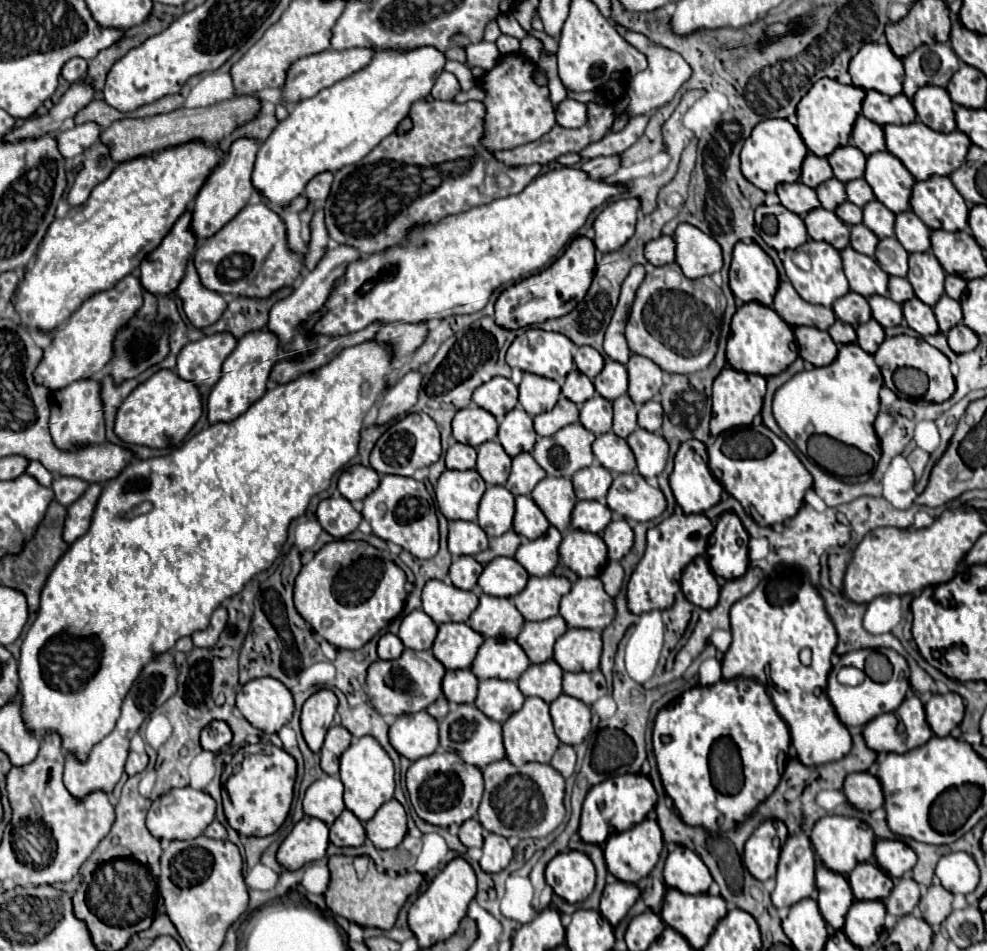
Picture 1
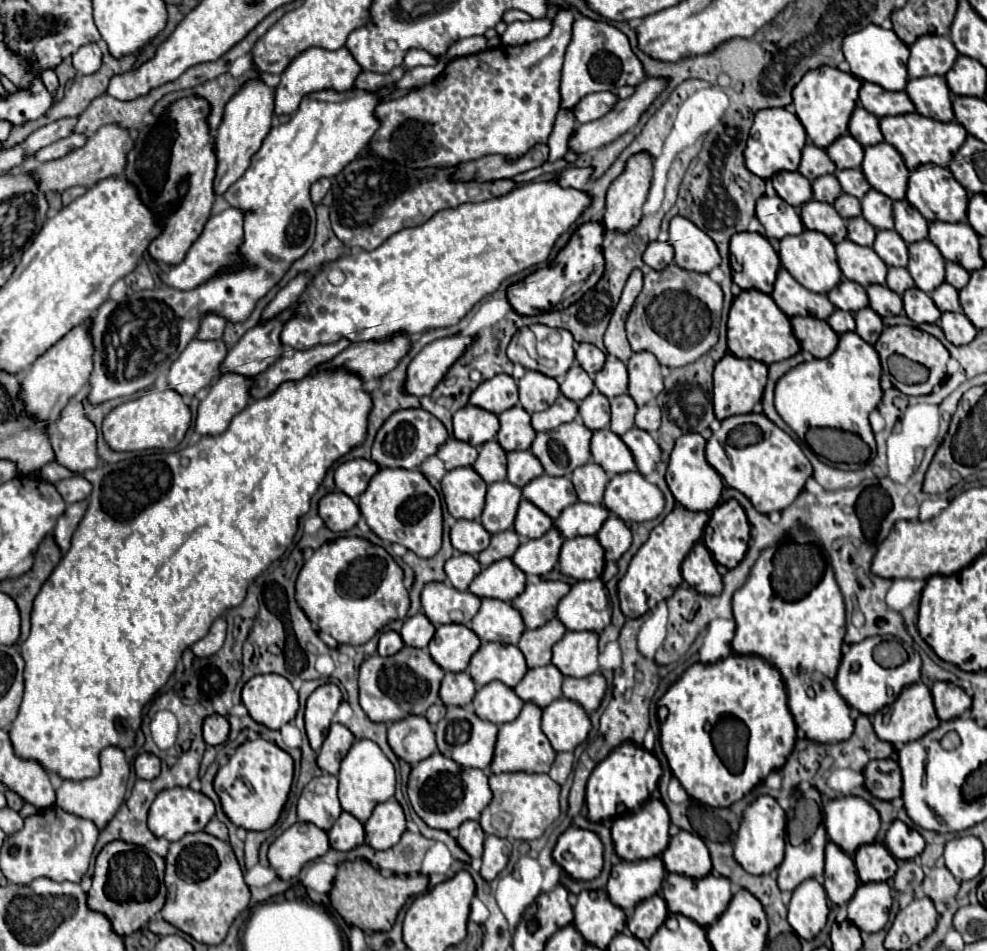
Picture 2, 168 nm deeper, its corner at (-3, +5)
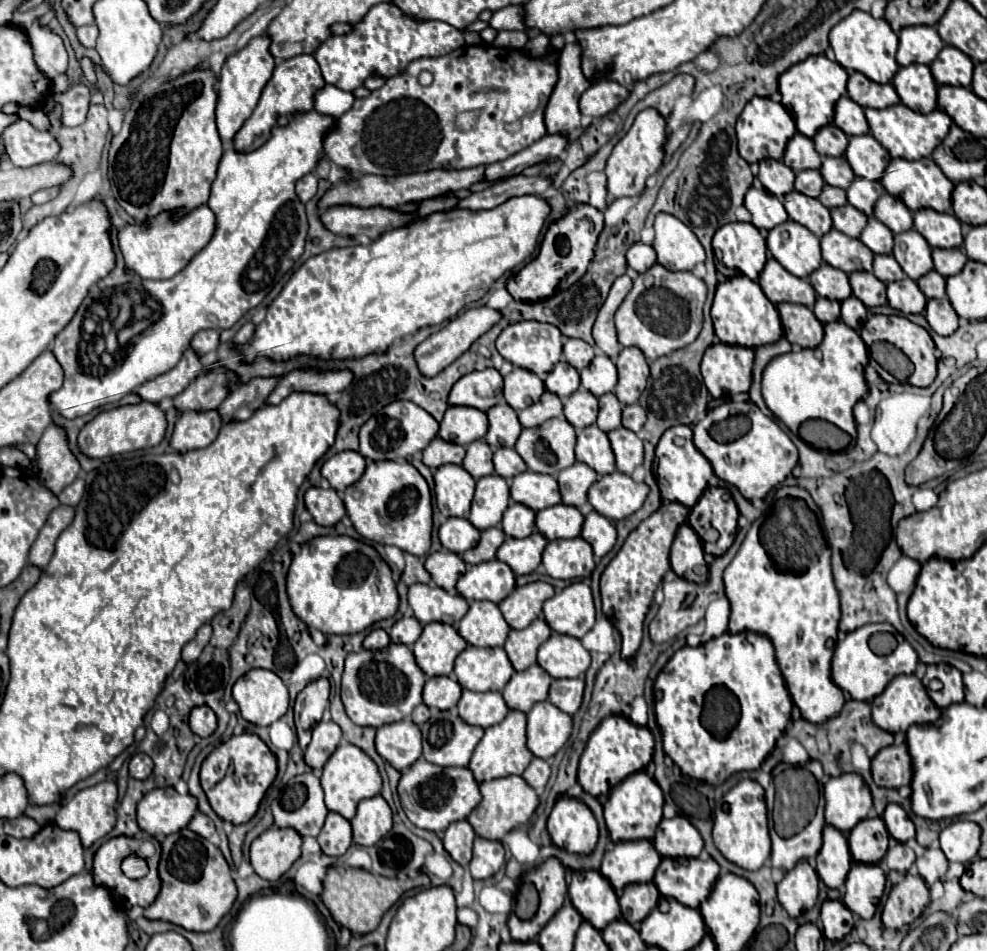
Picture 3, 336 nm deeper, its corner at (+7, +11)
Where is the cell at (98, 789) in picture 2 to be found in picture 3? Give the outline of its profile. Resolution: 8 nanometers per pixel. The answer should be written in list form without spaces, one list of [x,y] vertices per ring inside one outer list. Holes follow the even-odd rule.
[[[101,781],[93,787],[85,787],[77,791],[69,801],[65,801],[57,811],[55,823],[61,829],[77,831],[83,847],[89,847],[115,827],[115,803],[117,803],[117,785],[113,781]]]

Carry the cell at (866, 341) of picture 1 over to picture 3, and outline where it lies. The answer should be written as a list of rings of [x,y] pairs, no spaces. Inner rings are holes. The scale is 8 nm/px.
[[[849,297],[841,301],[841,321],[851,329],[859,331],[867,321],[867,307],[857,297]]]

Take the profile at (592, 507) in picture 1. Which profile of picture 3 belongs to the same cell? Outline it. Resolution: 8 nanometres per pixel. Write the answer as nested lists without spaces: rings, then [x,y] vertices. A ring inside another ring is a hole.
[[[553,505],[543,511],[537,511],[535,525],[541,535],[545,535],[549,541],[557,539],[571,539],[581,535],[585,515],[573,507],[573,505]]]

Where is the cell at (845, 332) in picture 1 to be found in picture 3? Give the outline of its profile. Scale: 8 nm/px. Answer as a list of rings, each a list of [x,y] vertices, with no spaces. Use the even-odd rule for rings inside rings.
[[[817,299],[815,307],[813,307],[813,313],[815,317],[821,321],[821,323],[829,323],[829,321],[837,321],[839,319],[839,301],[829,301],[829,299]]]

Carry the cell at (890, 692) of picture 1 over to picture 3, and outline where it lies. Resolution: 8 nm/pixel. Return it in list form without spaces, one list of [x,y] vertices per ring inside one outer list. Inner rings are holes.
[[[871,623],[871,625],[863,625],[851,633],[845,635],[845,639],[841,639],[835,647],[835,653],[833,653],[833,663],[831,663],[831,677],[835,681],[835,685],[839,685],[839,689],[847,691],[853,699],[857,701],[871,701],[873,697],[877,697],[879,693],[883,693],[883,689],[887,687],[887,683],[897,677],[897,675],[911,675],[917,667],[917,653],[913,651],[913,647],[901,639],[897,649],[887,655],[887,657],[879,657],[875,655],[867,641],[873,633],[877,631],[891,631],[891,633],[897,633],[889,623]]]

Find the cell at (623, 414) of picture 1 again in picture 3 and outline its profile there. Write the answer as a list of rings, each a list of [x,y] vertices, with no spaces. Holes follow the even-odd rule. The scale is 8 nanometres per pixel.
[[[607,393],[599,397],[599,417],[597,417],[599,429],[605,433],[611,429],[621,427],[621,403],[615,393]]]

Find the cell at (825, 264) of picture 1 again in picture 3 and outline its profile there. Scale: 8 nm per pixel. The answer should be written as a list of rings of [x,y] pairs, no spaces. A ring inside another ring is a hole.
[[[795,221],[773,227],[767,237],[767,249],[795,277],[805,279],[823,263],[819,237],[803,229],[803,225],[795,225]]]

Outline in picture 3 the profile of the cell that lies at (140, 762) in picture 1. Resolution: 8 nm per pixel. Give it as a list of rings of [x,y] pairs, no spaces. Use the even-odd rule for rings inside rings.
[[[137,753],[129,761],[129,775],[133,779],[147,779],[151,775],[151,771],[153,771],[153,761],[145,753]]]

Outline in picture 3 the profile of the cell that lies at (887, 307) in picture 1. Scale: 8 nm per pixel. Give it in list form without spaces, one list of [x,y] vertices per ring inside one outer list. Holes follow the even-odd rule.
[[[857,271],[849,275],[853,295],[859,297],[867,307],[881,307],[887,305],[887,293],[885,293],[885,283],[881,283],[873,273],[867,271]]]

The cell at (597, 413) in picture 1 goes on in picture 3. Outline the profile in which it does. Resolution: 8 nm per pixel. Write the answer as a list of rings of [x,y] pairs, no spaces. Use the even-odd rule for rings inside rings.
[[[579,387],[567,401],[565,401],[565,417],[575,429],[589,427],[597,421],[599,403],[593,393],[587,393],[587,389]]]

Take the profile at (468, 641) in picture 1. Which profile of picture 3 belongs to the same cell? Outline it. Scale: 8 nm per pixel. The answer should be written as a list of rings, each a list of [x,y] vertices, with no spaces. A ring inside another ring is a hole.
[[[427,623],[421,637],[413,645],[417,665],[427,677],[451,675],[457,655],[467,647],[467,641],[459,637],[457,629],[447,623]]]

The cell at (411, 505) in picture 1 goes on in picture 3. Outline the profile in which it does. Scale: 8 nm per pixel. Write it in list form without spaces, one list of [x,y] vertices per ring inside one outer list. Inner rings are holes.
[[[369,461],[363,477],[345,491],[347,515],[365,539],[395,545],[411,555],[427,555],[431,549],[432,495],[427,481],[411,463]]]

